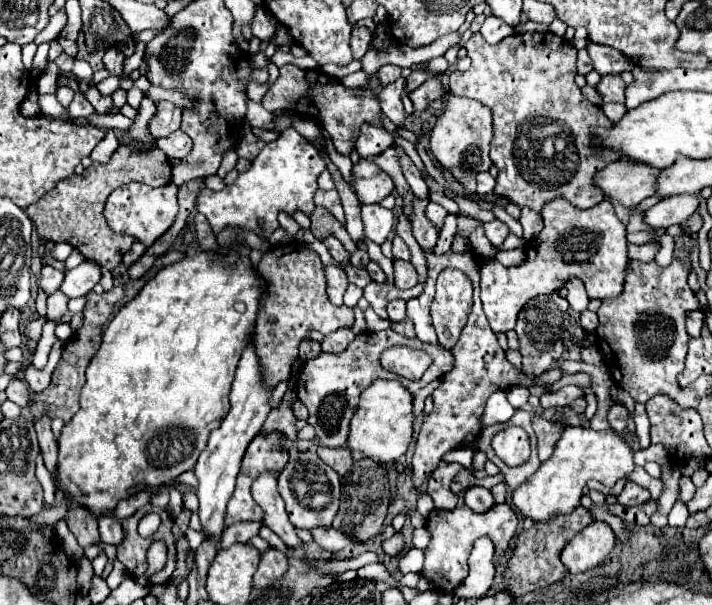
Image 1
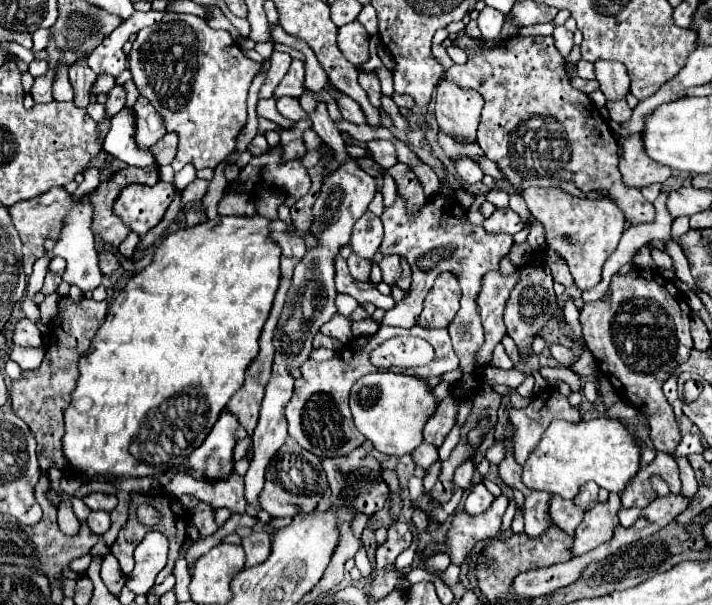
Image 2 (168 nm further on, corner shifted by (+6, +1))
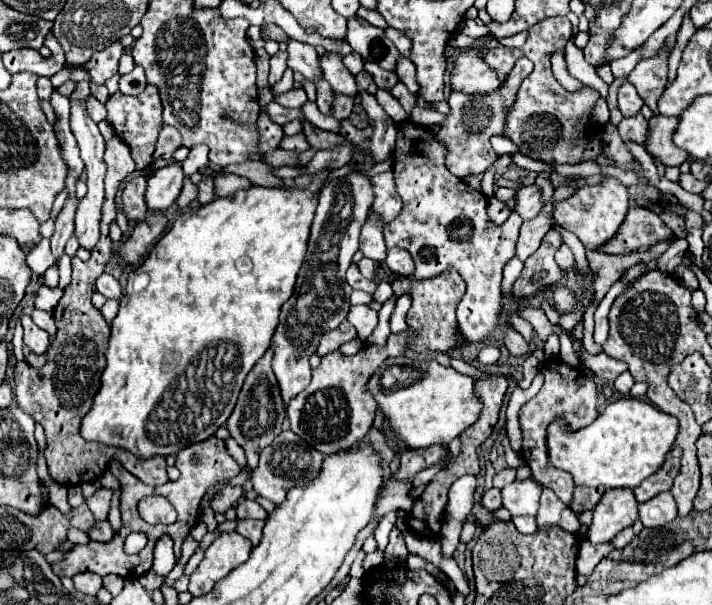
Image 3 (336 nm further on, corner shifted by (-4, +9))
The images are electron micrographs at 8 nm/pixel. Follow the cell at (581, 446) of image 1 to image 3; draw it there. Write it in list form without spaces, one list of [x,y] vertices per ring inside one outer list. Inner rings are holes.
[[[616,399],[602,415],[588,427],[578,431],[564,429],[562,417],[548,425],[548,463],[562,471],[572,473],[576,485],[588,487],[638,487],[646,477],[656,473],[664,463],[666,453],[674,445],[678,433],[678,421],[672,415],[662,413],[652,403],[642,399]]]

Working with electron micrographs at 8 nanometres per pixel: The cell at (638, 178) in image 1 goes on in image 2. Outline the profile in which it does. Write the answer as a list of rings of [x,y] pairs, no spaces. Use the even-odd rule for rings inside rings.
[[[634,133],[620,139],[620,147],[620,173],[626,185],[642,189],[652,183],[664,183],[672,175],[672,169],[652,161],[646,155],[642,133]]]

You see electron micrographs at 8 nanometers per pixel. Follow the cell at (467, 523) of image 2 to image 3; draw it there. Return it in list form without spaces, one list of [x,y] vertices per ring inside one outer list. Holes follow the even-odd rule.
[[[526,479],[526,481],[514,481],[512,485],[502,489],[502,505],[512,515],[530,515],[534,517],[538,513],[538,499],[540,499],[540,485]]]

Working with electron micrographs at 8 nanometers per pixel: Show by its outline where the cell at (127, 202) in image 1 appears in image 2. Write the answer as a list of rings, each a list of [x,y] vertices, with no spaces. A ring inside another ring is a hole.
[[[158,181],[156,185],[128,185],[116,199],[114,211],[134,233],[144,237],[160,221],[174,195],[174,185],[166,181]]]

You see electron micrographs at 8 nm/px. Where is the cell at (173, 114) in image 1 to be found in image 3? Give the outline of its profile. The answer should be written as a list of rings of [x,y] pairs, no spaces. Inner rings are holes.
[[[148,85],[144,89],[142,95],[122,95],[120,91],[116,95],[112,95],[106,101],[106,109],[108,109],[108,121],[112,123],[116,135],[130,147],[132,157],[136,161],[138,169],[146,169],[152,161],[152,153],[154,153],[154,145],[158,139],[158,133],[162,129],[162,103],[158,97],[158,89],[154,85]]]

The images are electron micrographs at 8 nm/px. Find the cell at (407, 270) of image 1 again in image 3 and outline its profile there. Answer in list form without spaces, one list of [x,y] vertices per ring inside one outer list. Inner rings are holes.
[[[388,249],[388,257],[384,261],[384,265],[398,275],[412,275],[414,273],[414,261],[410,257],[410,253],[406,249]]]

